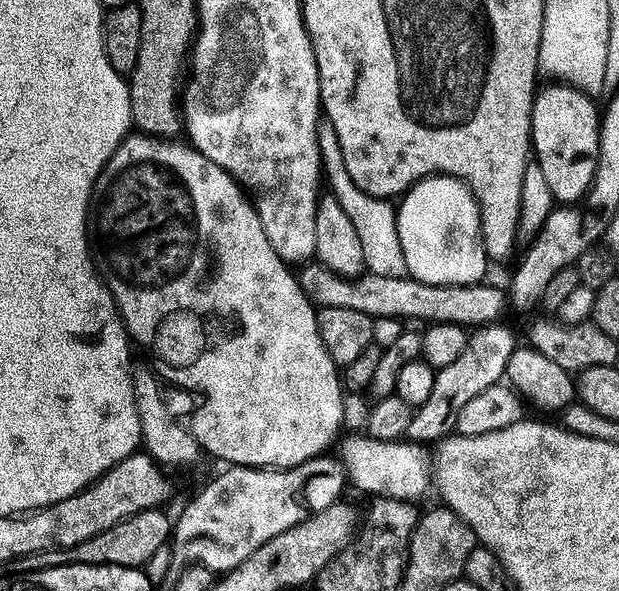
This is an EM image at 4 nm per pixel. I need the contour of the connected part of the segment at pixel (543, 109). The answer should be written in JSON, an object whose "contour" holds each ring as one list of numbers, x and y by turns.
{"contour":[[555,82,538,93,533,106,531,119,531,138,533,141,533,156,539,161,542,173,549,184,549,189,556,201,563,206,575,206,586,197,588,190,593,186,597,166,599,165,599,125,601,123,601,108,592,97,576,88,562,82]]}

